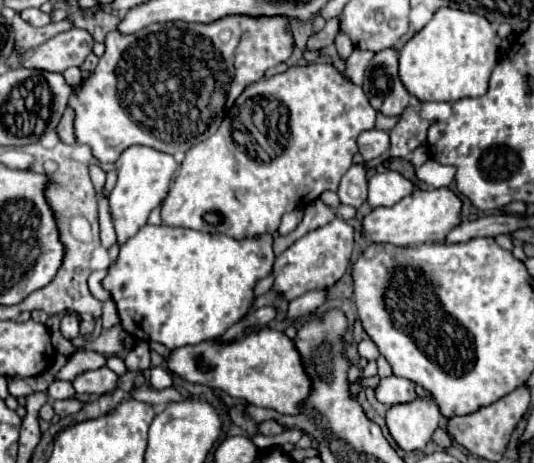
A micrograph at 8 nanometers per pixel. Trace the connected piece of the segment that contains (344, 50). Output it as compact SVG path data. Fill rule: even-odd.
M342 30L338 32L338 38L336 38L336 50L338 50L338 56L340 56L342 60L348 60L348 56L350 56L352 50L354 50L350 38L348 38Z

